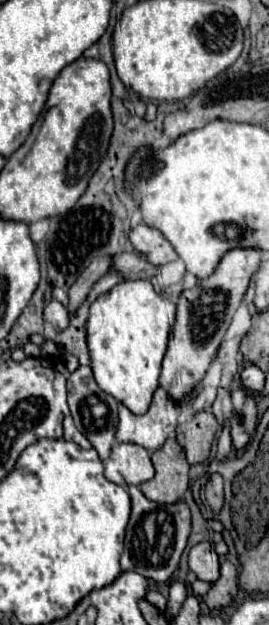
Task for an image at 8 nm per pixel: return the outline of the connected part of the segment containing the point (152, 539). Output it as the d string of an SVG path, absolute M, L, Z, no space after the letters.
M129 486L127 492L131 496L131 518L125 534L125 550L121 556L123 572L137 572L153 582L167 582L175 568L179 566L179 558L187 546L187 538L191 534L191 512L185 502L177 504L157 504L143 496L137 486Z

